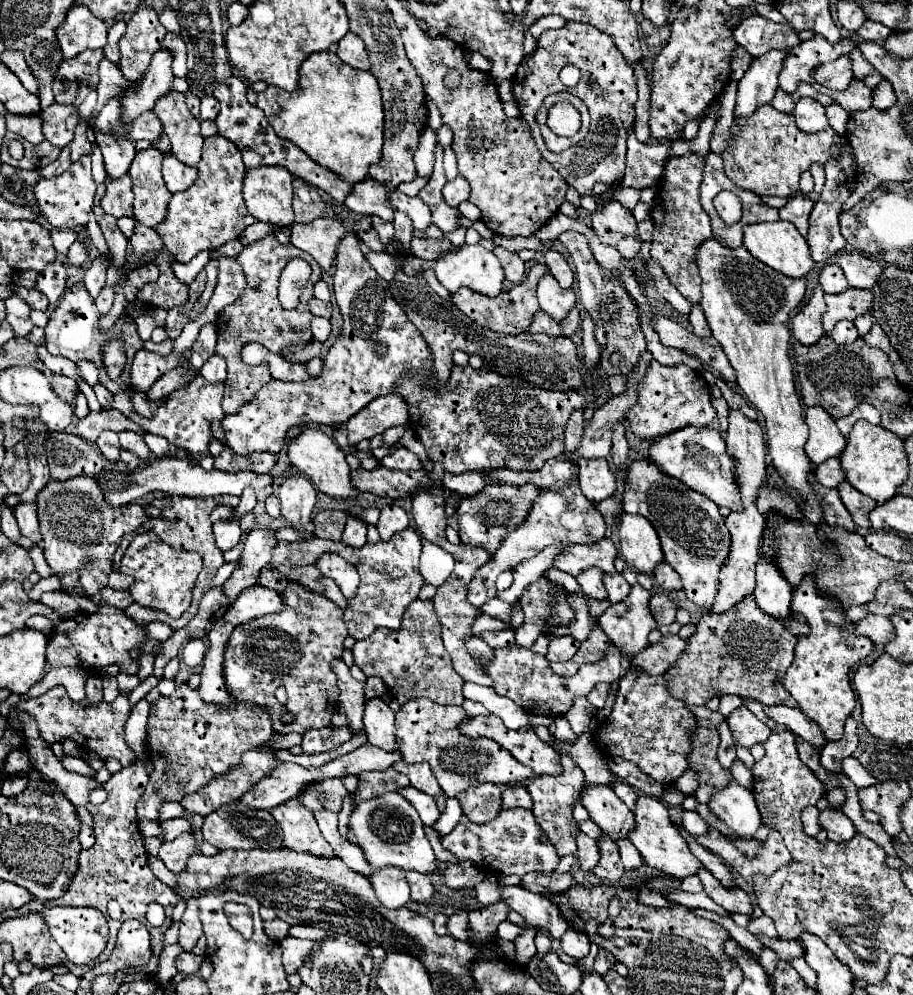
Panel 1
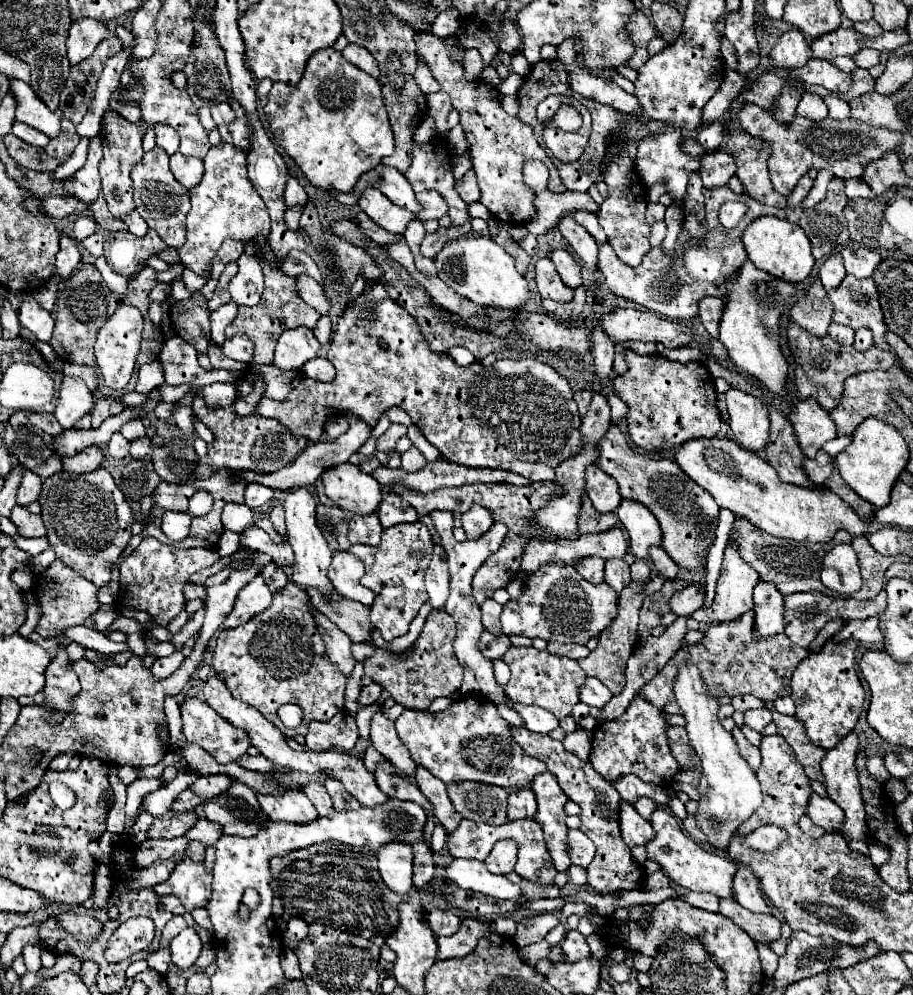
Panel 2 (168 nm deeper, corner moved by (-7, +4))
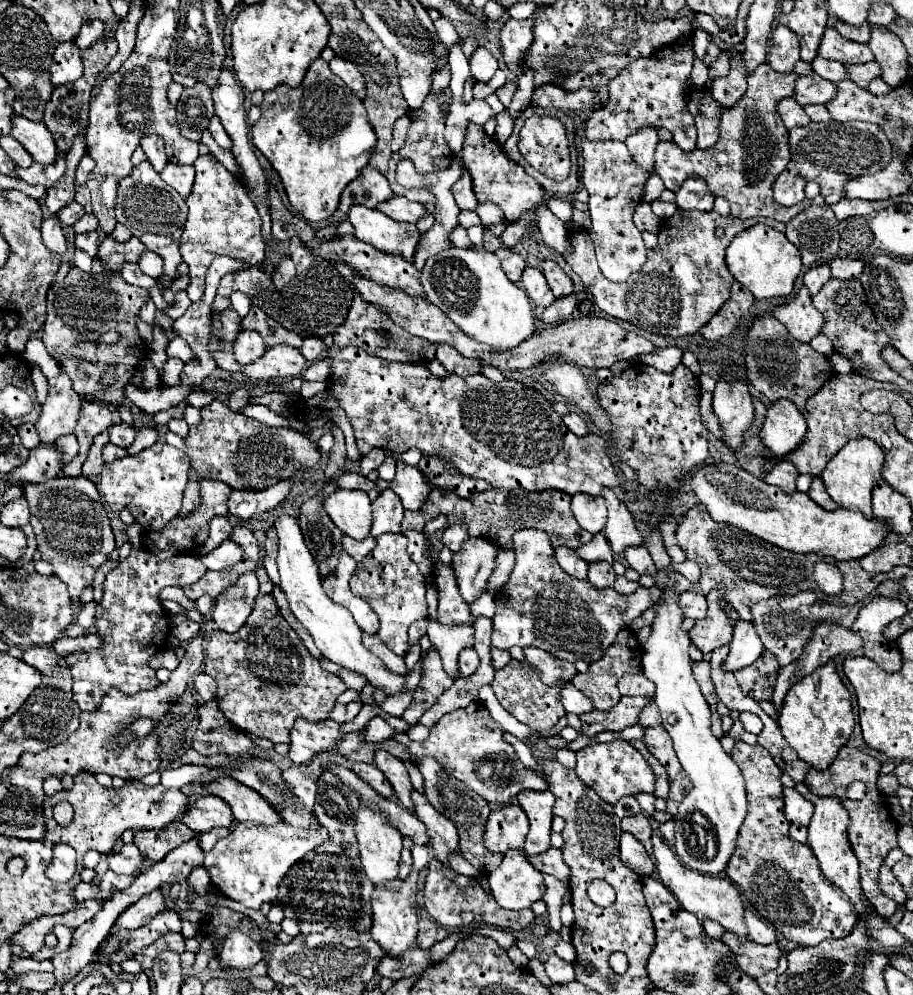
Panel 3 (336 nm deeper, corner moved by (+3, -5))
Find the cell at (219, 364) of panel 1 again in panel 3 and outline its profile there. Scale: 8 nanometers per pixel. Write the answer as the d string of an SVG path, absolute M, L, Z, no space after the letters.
M242 330L238 334L238 340L234 344L234 356L240 364L250 364L258 358L262 358L266 352L264 340L260 338L260 334L252 332L252 330Z

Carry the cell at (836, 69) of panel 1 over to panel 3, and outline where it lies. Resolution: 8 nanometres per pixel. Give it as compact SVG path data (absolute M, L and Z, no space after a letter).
M768 64L758 66L748 76L748 90L738 100L736 106L722 112L722 126L718 142L708 150L694 148L692 152L684 152L674 142L658 142L656 146L656 162L654 172L664 180L666 188L676 192L682 182L690 176L700 176L708 182L708 188L714 196L722 196L730 202L734 218L774 218L778 222L792 220L798 212L802 212L809 204L824 204L821 195L809 200L805 199L792 208L784 208L776 204L772 198L772 186L778 178L778 172L784 172L786 162L790 162L788 130L776 114L776 104L782 98L794 96L796 74L780 74L772 70Z

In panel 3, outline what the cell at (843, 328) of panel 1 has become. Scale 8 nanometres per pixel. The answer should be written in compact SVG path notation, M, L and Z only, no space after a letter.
M818 334L818 336L814 336L812 340L810 340L810 346L814 348L814 350L818 350L820 354L824 354L824 356L830 356L834 350L832 350L832 342L824 336L824 334Z

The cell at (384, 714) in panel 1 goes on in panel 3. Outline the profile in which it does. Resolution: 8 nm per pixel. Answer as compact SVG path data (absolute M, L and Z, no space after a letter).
M378 750L376 756L374 756L374 764L376 764L376 768L380 768L380 770L386 774L386 778L388 778L388 782L392 784L394 794L396 794L396 798L400 800L400 804L402 804L406 810L414 812L414 804L412 804L412 798L410 798L410 794L412 794L414 788L412 788L412 782L410 782L410 778L408 778L408 772L406 772L404 762L400 762L398 758L390 756L390 754L384 752L384 750Z

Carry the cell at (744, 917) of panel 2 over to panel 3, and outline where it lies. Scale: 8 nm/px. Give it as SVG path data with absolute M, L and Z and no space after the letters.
M726 932L722 942L732 950L732 954L736 954L738 968L752 978L760 978L760 974L776 970L778 966L778 958L780 958L778 944L760 946L752 940L740 942L732 932Z

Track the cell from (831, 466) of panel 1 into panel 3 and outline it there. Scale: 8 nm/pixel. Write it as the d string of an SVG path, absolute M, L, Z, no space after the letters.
M780 460L780 462L776 462L776 466L774 466L764 478L760 478L760 480L766 482L766 484L772 484L772 486L778 486L778 488L784 490L786 494L792 494L792 492L796 490L796 486L794 486L796 478L798 478L798 470L796 470L790 462Z

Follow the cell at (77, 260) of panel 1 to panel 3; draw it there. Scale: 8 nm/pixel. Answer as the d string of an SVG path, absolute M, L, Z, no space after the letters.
M92 230L92 232L88 232L88 234L78 234L76 236L76 248L80 248L80 250L84 250L84 252L88 252L92 258L96 256L96 252L98 252L98 232L96 230Z

